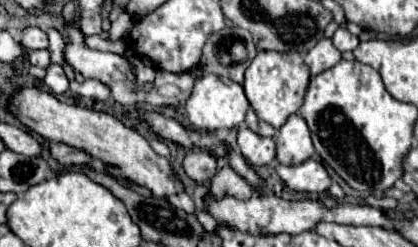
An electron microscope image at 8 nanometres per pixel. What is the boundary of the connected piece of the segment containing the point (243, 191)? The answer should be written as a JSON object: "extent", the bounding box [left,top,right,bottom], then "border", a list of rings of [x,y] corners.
{"extent":[211,167,253,199],"border":[[[223,167],[211,179],[211,195],[215,199],[221,199],[225,195],[233,195],[235,199],[249,199],[253,195],[253,187],[231,167]]]}

